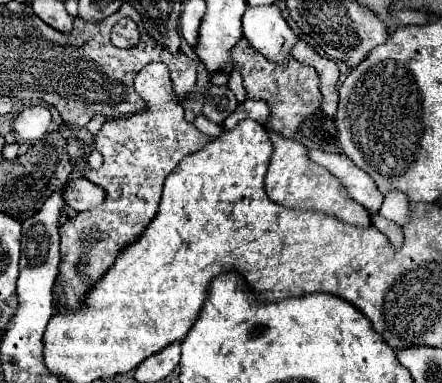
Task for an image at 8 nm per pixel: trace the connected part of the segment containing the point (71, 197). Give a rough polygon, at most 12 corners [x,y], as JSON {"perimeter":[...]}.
{"perimeter":[[86,177],[64,187],[66,203],[88,211],[104,203],[104,191]]}

